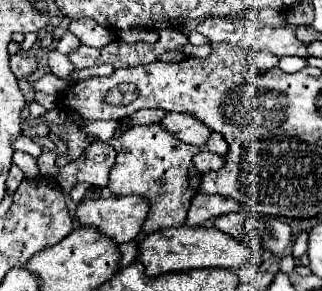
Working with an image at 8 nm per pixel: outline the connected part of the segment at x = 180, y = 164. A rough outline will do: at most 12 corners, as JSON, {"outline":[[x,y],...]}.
{"outline":[[161,123],[115,139],[115,195],[151,201],[145,233],[185,225],[199,147]]}

